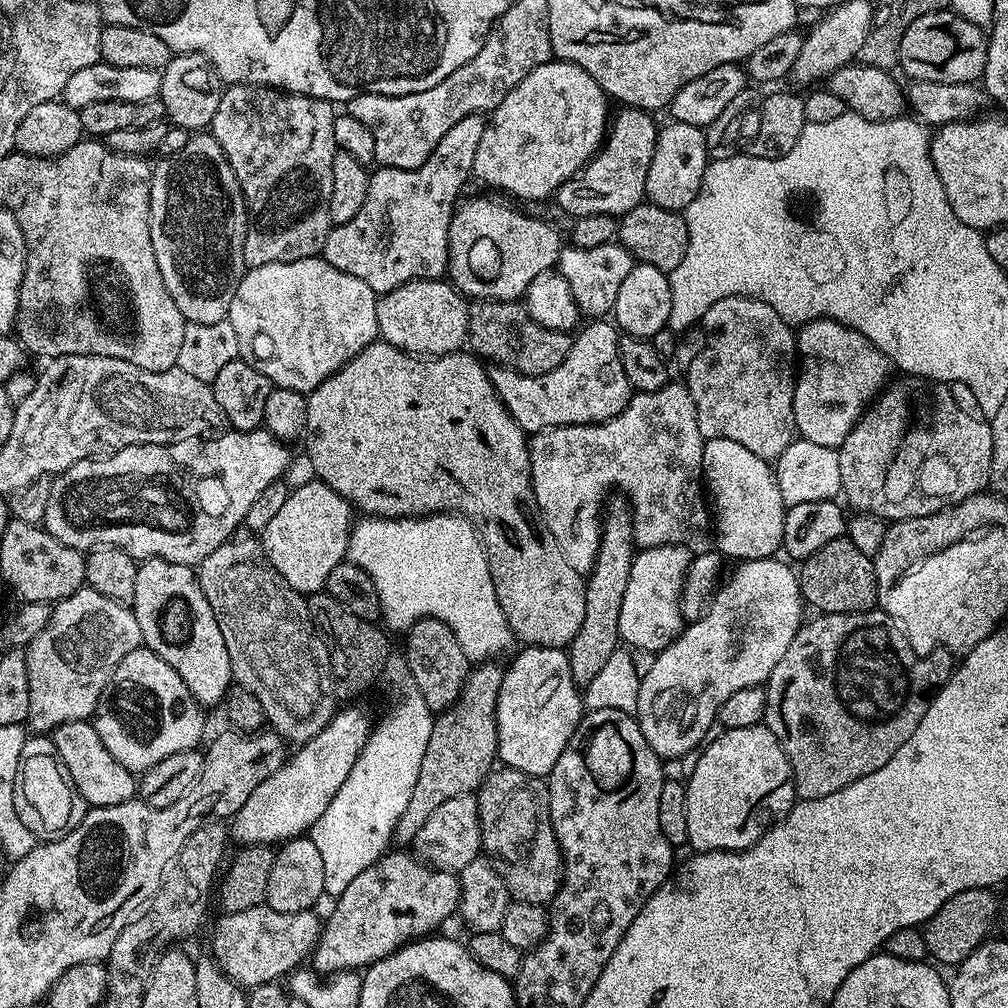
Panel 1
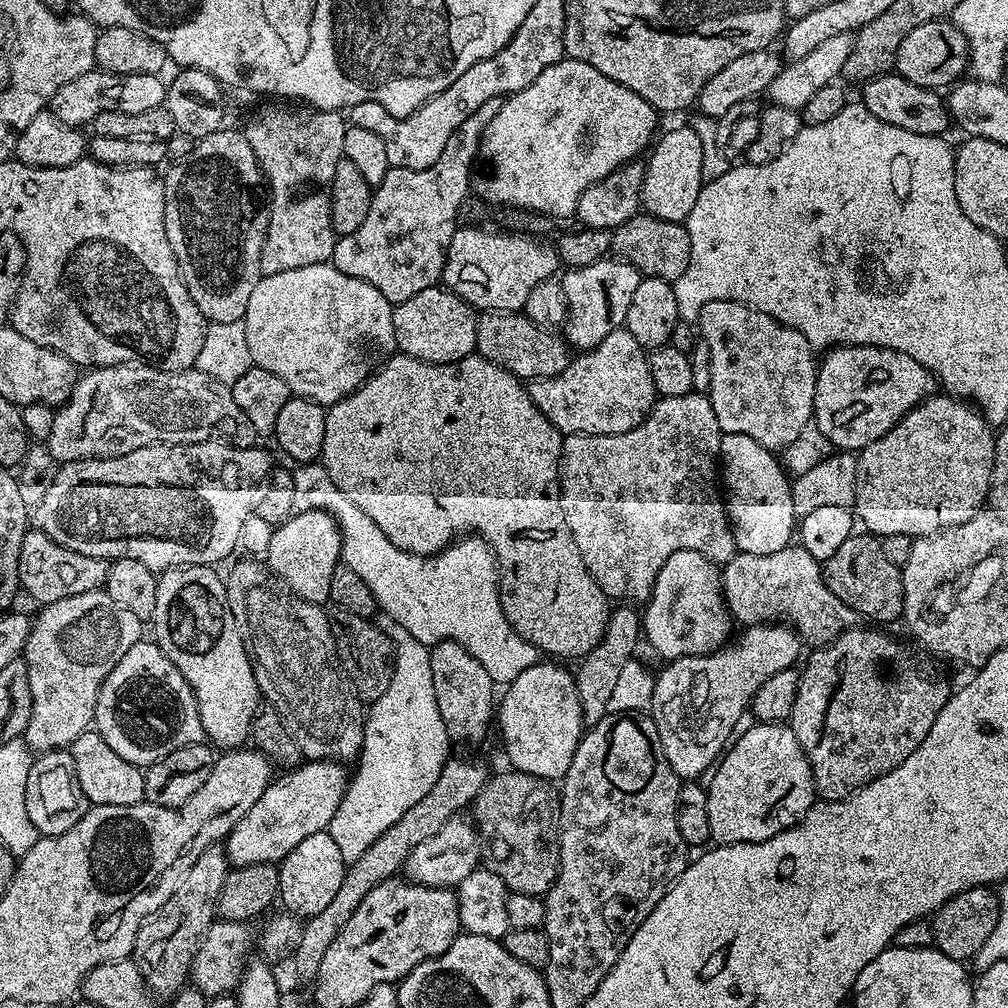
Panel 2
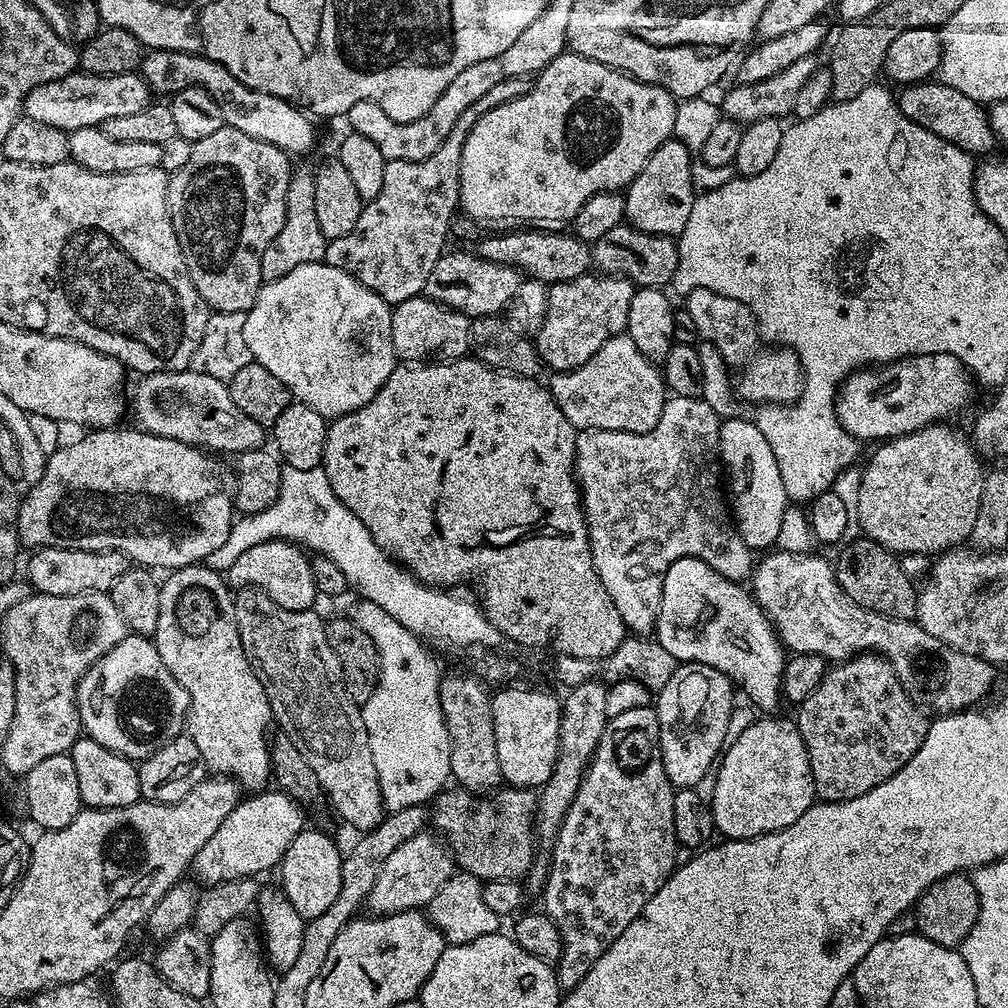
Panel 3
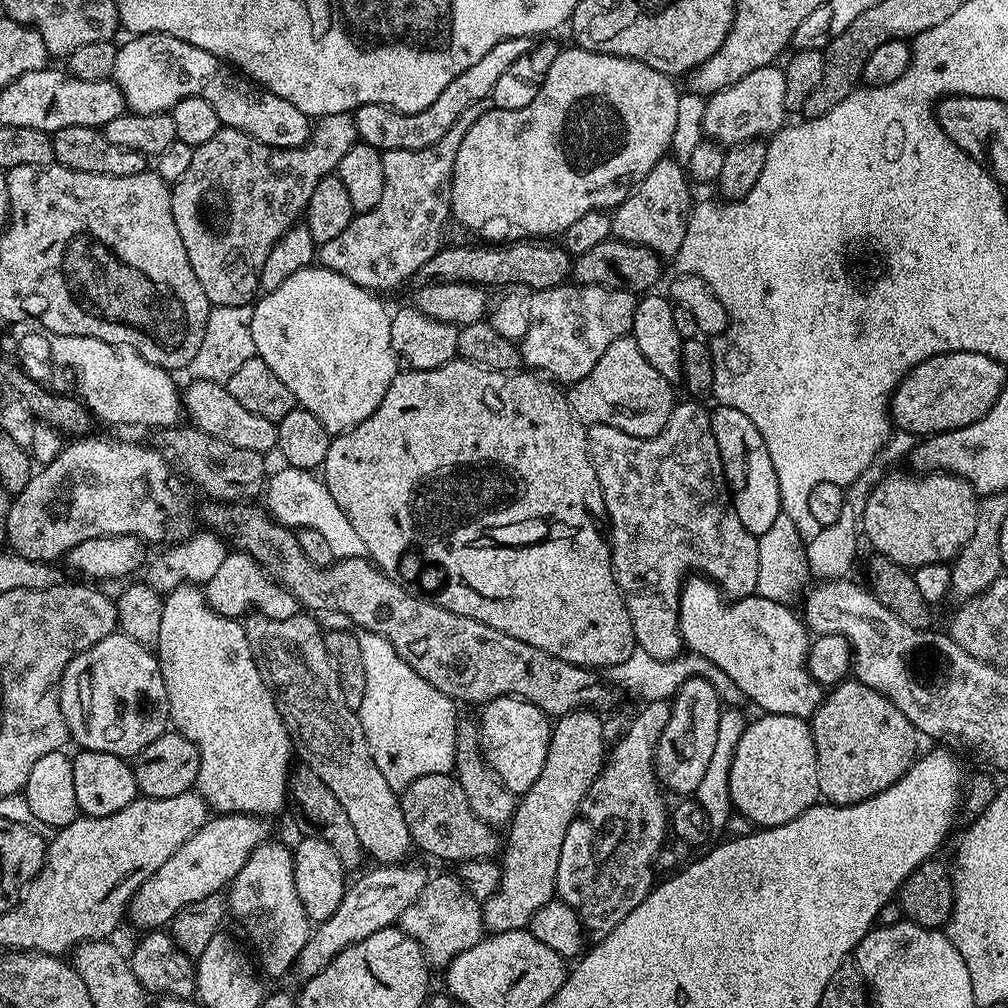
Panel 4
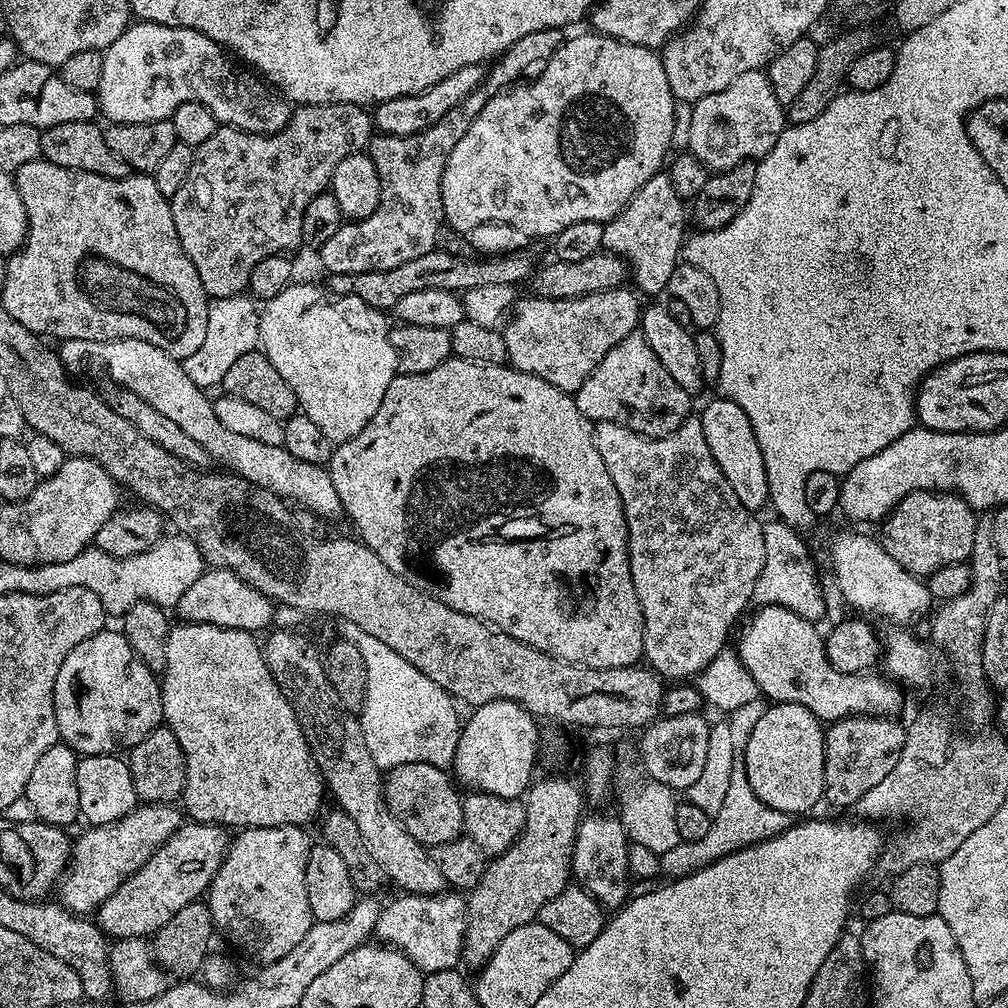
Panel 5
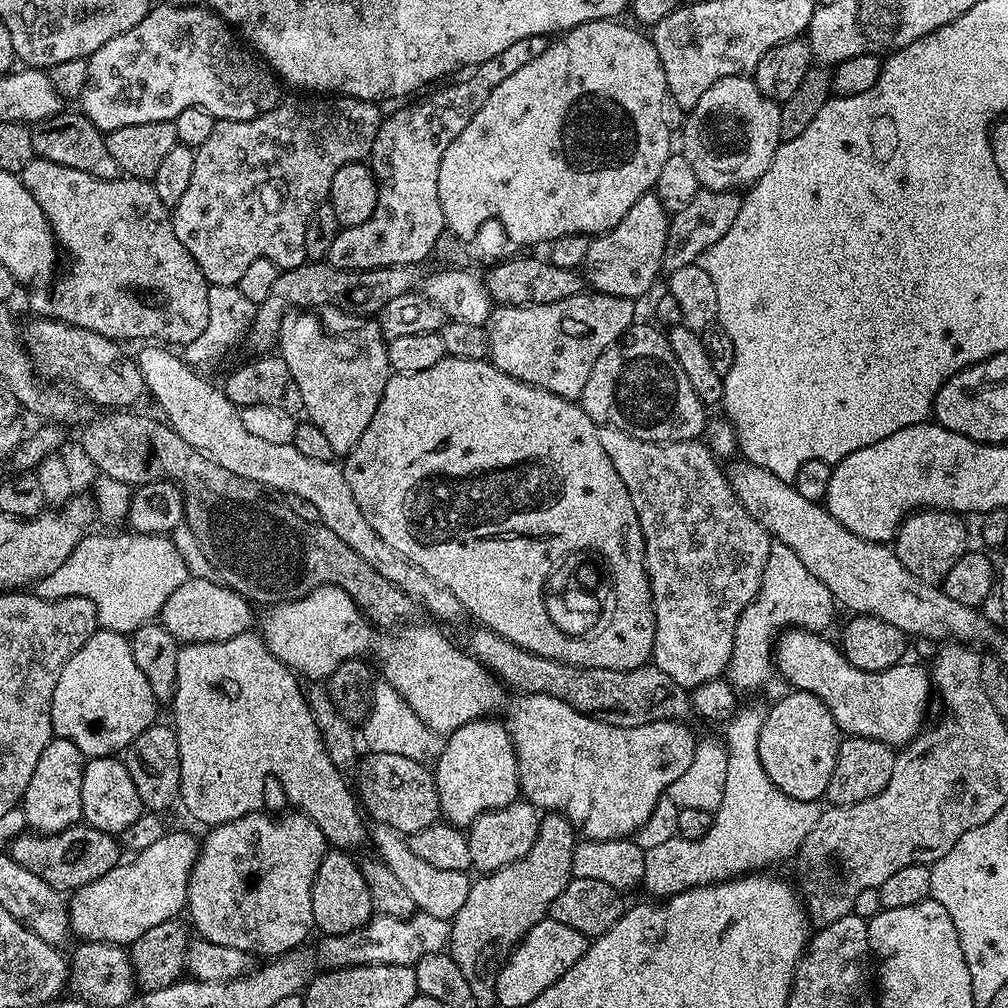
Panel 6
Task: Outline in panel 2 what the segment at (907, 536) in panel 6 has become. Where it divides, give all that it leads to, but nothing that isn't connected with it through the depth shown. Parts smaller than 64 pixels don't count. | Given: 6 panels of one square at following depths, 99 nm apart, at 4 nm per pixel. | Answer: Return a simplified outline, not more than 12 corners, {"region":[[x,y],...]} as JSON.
{"region":[[937,394],[859,449],[854,512],[877,538],[985,507],[996,438]]}

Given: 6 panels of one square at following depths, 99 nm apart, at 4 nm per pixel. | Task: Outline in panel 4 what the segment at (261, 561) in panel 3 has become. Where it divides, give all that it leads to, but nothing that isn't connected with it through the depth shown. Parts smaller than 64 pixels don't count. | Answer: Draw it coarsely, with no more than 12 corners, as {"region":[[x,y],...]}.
{"region":[[229,551],[202,591],[223,616],[294,618],[294,594]]}

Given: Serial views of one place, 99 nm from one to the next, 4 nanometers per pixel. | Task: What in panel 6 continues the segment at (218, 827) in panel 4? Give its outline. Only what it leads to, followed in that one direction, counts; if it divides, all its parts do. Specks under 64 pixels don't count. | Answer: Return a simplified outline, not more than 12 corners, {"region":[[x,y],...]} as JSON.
{"region":[[150,841],[67,901],[71,935],[130,946],[177,919],[200,845]]}

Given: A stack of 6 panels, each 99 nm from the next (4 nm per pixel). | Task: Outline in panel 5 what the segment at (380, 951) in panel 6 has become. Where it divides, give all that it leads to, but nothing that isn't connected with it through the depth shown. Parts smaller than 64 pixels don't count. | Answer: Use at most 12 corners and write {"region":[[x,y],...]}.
{"region":[[456,890],[397,895],[375,939],[425,974],[464,955],[468,902]]}

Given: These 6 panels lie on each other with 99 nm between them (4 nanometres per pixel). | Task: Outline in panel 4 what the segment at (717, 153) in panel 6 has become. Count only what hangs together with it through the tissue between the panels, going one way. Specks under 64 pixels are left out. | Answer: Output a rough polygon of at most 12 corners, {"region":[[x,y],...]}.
{"region":[[785,69],[746,74],[703,101],[721,146],[785,127]]}

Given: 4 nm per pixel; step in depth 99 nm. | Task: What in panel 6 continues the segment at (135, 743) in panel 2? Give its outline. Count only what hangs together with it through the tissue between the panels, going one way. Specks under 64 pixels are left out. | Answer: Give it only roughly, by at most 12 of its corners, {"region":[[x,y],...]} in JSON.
{"region":[[97,630],[58,674],[52,731],[85,758],[157,723],[123,632]]}

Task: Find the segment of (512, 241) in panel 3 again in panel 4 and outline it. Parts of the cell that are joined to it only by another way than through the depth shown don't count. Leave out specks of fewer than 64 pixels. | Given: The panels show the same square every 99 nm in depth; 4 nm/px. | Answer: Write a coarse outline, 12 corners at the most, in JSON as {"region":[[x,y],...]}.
{"region":[[556,242],[441,247],[421,285],[462,282],[533,292],[569,279]]}

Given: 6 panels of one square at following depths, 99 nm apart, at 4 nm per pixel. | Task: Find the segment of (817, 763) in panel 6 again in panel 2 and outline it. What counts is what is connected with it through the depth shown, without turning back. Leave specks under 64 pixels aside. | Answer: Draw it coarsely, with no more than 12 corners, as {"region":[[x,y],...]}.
{"region":[[753,723],[706,787],[717,845],[756,844],[812,768],[791,727]]}

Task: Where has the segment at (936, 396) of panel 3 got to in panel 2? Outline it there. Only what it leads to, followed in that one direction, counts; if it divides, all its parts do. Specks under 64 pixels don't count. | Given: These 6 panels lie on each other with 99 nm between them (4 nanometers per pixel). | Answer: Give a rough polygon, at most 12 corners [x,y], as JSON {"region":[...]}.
{"region":[[827,349],[814,428],[836,450],[882,438],[938,381],[906,354]]}

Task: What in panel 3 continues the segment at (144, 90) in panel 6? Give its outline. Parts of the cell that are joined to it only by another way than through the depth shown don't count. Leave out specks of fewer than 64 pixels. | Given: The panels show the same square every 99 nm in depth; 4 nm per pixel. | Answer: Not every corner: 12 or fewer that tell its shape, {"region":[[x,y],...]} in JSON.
{"region":[[152,50],[142,75],[164,98],[201,88],[225,125],[289,157],[311,150],[309,113],[189,52]]}

